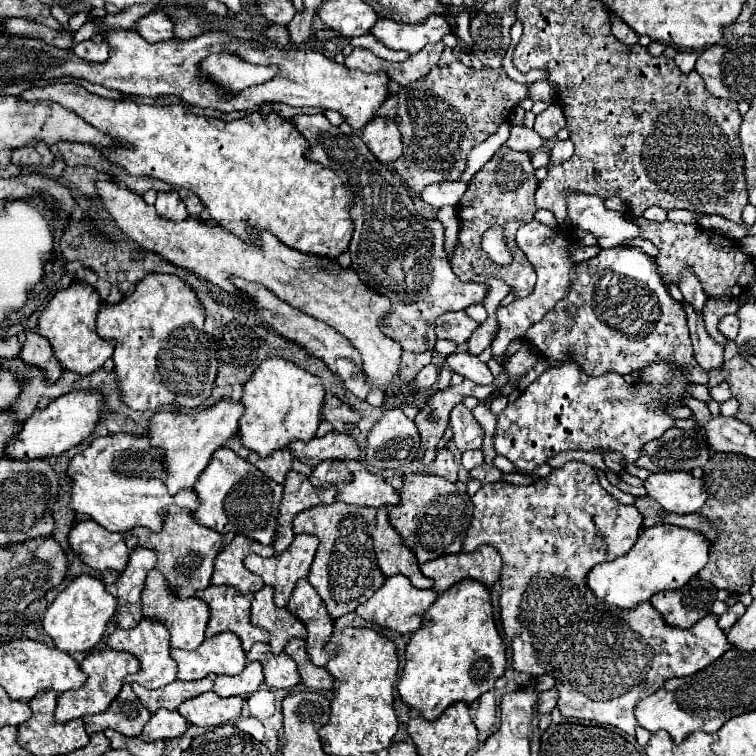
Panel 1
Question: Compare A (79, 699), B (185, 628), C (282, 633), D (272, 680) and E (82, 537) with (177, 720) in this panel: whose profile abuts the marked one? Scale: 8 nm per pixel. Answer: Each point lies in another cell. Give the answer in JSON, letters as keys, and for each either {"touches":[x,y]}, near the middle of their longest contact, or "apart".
{"A":"apart","B":"apart","C":"apart","D":"apart","E":"apart"}

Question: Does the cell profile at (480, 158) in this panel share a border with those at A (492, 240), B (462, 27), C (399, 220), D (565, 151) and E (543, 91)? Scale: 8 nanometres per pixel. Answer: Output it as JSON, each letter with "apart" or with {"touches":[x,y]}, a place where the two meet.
{"A":"apart","B":"apart","C":"apart","D":"apart","E":"apart"}

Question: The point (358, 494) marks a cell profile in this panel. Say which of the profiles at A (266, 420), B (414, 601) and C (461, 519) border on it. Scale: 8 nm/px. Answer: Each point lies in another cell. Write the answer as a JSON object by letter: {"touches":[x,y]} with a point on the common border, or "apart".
{"A":"apart","B":"apart","C":{"touches":[399,501]}}

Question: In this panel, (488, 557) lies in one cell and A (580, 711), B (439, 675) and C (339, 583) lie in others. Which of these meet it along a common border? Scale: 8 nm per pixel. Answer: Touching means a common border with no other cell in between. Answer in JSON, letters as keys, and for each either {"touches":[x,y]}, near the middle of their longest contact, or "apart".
{"A":{"touches":[497,552]},"B":{"touches":[462,580]},"C":"apart"}

